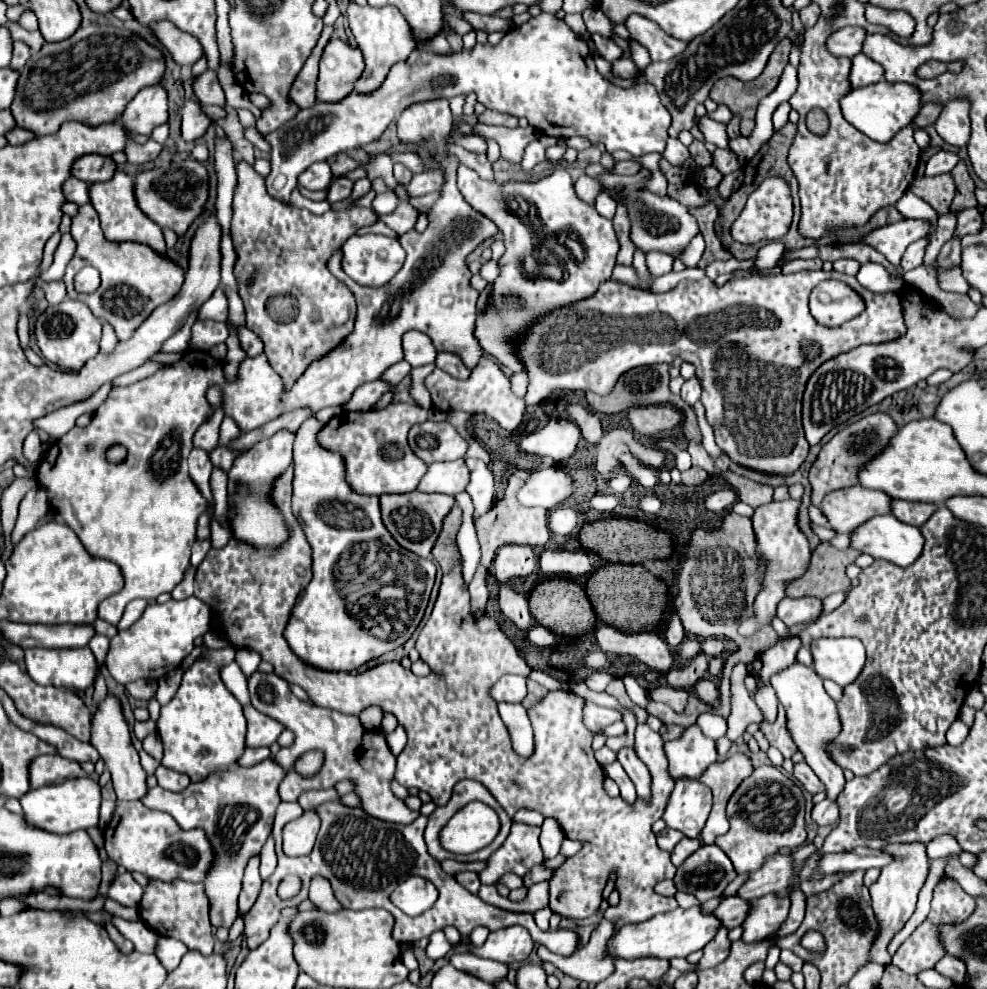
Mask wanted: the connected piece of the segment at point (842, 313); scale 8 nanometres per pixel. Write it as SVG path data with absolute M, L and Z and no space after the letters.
M826 280L810 294L810 312L824 326L838 326L864 310L864 300L844 282Z

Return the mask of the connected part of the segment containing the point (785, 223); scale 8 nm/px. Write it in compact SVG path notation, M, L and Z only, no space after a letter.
M768 176L748 196L748 202L746 202L744 210L738 214L738 218L730 226L730 236L732 236L732 240L742 242L742 244L772 242L772 240L780 240L780 236L784 236L788 232L790 222L792 222L790 186L780 176Z

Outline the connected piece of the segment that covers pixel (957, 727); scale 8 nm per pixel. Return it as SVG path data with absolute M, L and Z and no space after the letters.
M958 718L950 726L946 733L947 743L959 746L964 742L969 733L969 728Z

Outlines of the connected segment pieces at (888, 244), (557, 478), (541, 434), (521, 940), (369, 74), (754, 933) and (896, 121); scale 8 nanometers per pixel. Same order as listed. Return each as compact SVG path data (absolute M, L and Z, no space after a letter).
M906 218L906 220L900 220L896 224L888 224L888 226L882 226L882 228L870 232L859 243L870 244L878 252L882 252L890 264L900 266L902 252L908 248L908 244L914 242L916 238L926 236L928 232L930 232L928 220Z
M546 468L530 474L518 500L526 506L544 506L554 508L568 500L574 494L574 480L562 468Z
M551 419L539 431L522 436L520 448L528 453L562 462L574 454L580 438L581 432L574 422Z
M510 926L496 932L490 932L482 946L474 946L466 942L468 950L476 956L496 960L502 964L518 964L528 958L534 948L534 940L522 926Z
M350 2L348 6L348 22L352 28L352 34L358 42L358 48L364 54L366 60L366 72L362 74L362 80L356 84L358 94L372 94L374 90L380 88L384 78L388 76L390 68L396 62L402 62L410 56L412 50L416 50L416 42L410 36L410 26L402 18L402 14L394 6L384 6L384 8L372 8L372 6L358 6L356 2Z
M776 894L762 896L754 900L754 908L750 908L742 928L742 940L744 942L756 942L764 940L766 936L774 934L780 924L786 920L790 910L790 900L788 898L778 898Z
M882 80L880 84L866 86L866 88L856 88L848 96L844 96L842 98L842 114L856 130L864 132L872 140L886 142L898 130L902 130L906 126L912 126L916 114L920 112L920 106L922 106L920 98L922 98L922 92L914 84Z

